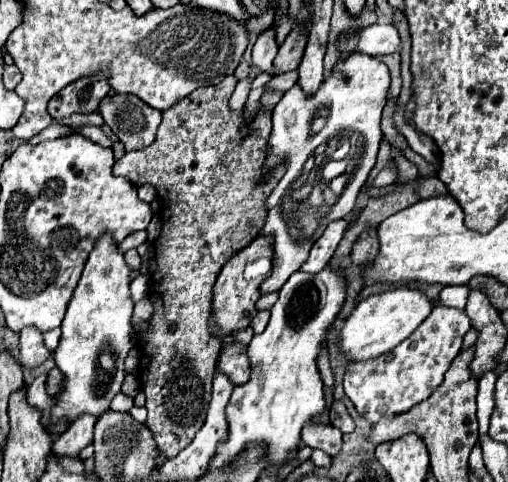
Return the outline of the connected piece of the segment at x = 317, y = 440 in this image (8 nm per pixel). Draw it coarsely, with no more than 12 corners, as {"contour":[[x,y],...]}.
{"contour":[[308,421],[302,443],[330,457],[340,453],[342,433]]}

